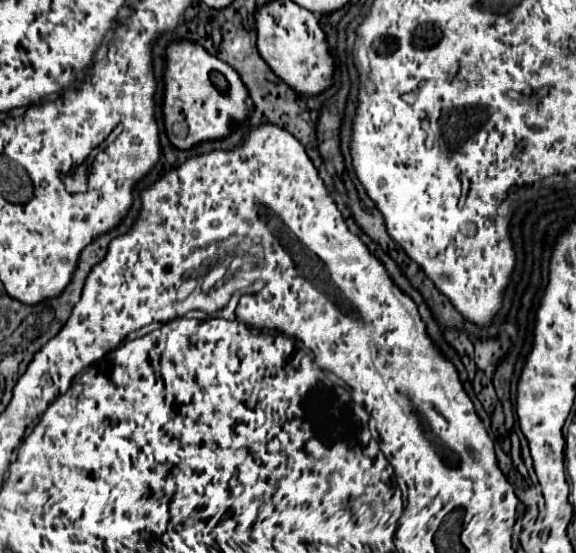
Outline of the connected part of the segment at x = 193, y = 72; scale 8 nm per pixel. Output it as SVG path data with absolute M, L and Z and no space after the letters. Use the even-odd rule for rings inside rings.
M189 39L171 41L165 49L165 59L167 65L163 73L163 123L167 137L175 147L189 149L199 141L221 139L231 131L233 121L241 123L247 119L247 89L233 67L209 55L199 43ZM213 71L219 71L227 79L227 93L221 93L213 87L209 79Z

